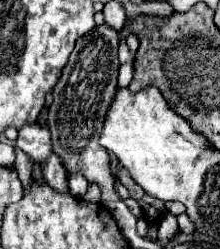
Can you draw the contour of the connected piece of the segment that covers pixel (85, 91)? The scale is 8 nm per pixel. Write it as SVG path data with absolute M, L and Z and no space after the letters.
M107 24L95 26L83 34L63 68L59 82L53 88L53 104L49 106L49 130L53 138L53 152L61 158L69 174L83 174L89 182L97 182L103 202L119 200L115 192L115 178L111 172L109 152L99 144L101 128L109 106L117 92L117 46L119 34Z

